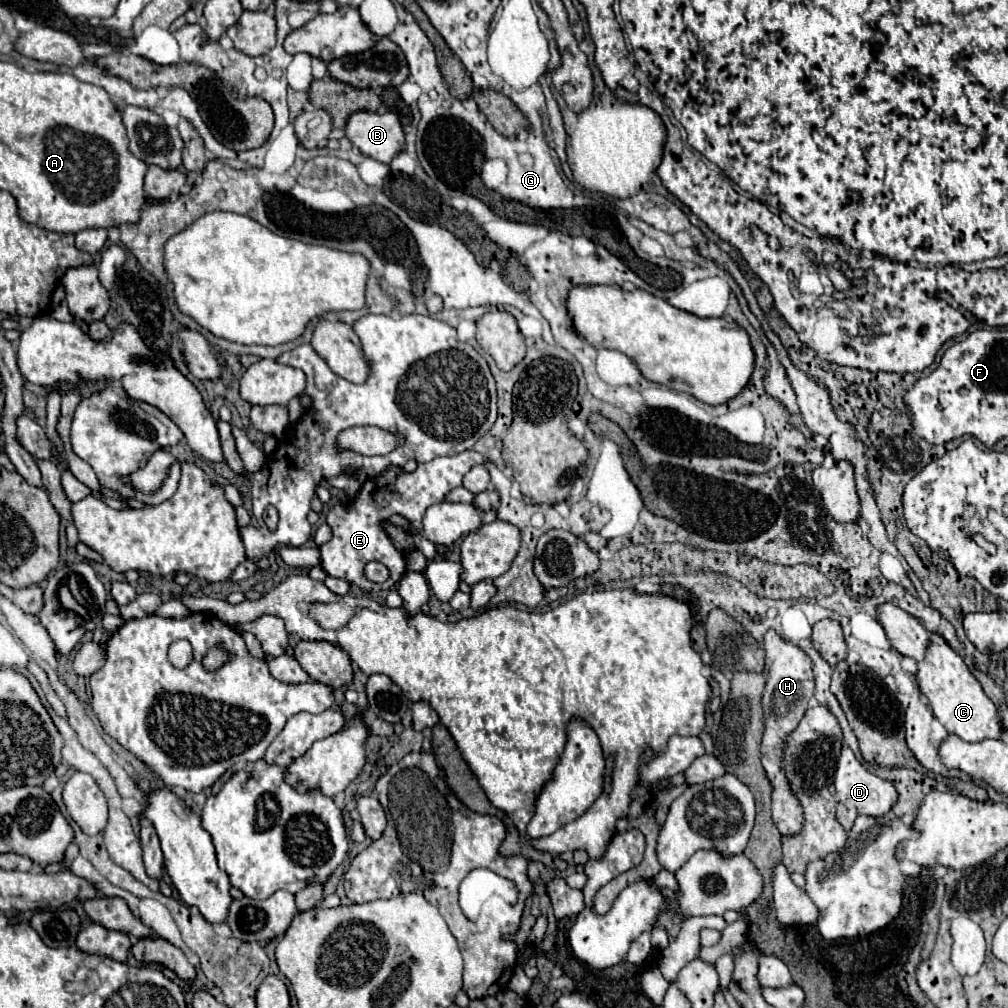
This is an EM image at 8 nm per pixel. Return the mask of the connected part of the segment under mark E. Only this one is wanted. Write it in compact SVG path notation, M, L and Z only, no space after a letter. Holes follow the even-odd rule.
M466 450L456 456L434 458L432 462L418 464L414 472L404 472L402 468L388 468L380 478L364 482L362 490L358 492L352 504L348 504L346 508L344 504L338 504L328 512L326 522L332 528L332 540L320 546L320 564L326 570L326 574L356 584L366 592L390 590L392 586L396 586L396 582L400 582L400 578L406 574L406 560L404 554L392 546L380 522L396 512L408 518L414 530L420 530L420 522L426 508L442 502L452 488L458 488L462 484L462 476L478 464L484 464L484 458L476 450ZM370 560L378 560L390 570L390 578L384 584L370 584L370 580L366 580L364 566Z

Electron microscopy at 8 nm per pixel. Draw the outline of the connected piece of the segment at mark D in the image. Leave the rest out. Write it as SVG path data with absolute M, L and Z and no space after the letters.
M846 746L842 748L842 754L838 758L838 768L836 768L836 778L834 778L834 786L836 786L836 816L838 822L850 830L852 822L856 820L856 816L864 814L864 816L884 816L890 812L892 804L896 802L896 788L890 782L884 782L882 778L878 778L876 774L872 774L862 762L858 762L858 758L854 756L854 752Z

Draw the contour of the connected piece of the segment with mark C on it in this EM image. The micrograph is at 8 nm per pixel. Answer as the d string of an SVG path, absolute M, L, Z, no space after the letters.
M930 642L926 648L924 658L918 662L916 680L920 692L926 696L934 718L952 734L960 736L966 742L980 742L984 738L998 738L1000 736L1000 720L996 714L996 706L992 700L982 692L978 680L968 672L964 660L948 646Z

